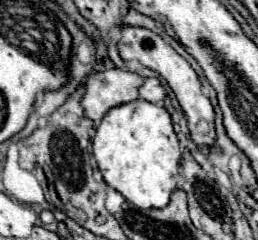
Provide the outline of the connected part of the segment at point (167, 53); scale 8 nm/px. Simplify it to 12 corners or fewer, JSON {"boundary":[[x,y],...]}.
{"boundary":[[122,27],[124,61],[168,81],[192,143],[216,143],[214,107],[196,71],[160,35]]}

